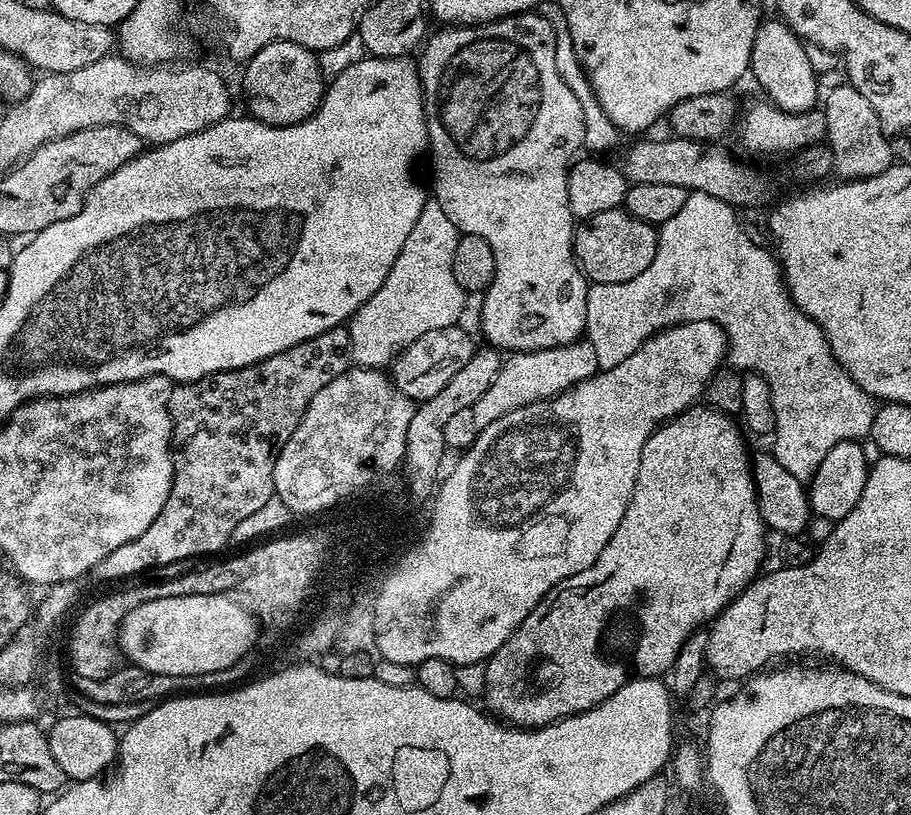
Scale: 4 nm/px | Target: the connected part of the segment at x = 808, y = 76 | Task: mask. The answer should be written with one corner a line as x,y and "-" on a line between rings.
779,18
765,19
754,38
752,47
751,75
756,75
760,88
765,92
767,99
775,104
782,112
804,114
812,107
817,107
818,75
810,66
807,57
808,48
802,43
799,36

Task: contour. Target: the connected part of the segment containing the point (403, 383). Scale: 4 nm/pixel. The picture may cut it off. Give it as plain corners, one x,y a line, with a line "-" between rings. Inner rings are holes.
460,326
435,328
422,334
422,338
407,341
403,345
404,353
393,362
390,379
396,389
403,396
409,396
413,402
429,400
434,398
434,394
446,390
450,378
454,378
454,374
458,374
458,370
470,362
477,347
477,341
472,341

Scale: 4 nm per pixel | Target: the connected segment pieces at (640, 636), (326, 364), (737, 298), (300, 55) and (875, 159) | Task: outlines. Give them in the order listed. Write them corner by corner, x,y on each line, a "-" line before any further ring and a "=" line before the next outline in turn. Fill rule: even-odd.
693,406
687,412
681,412
675,418
661,423
642,446
628,509
622,522
618,522
618,528
614,530
610,542
606,542
602,554
598,554
596,561
586,570
569,576
563,584
540,600
538,606
534,606
531,614
516,627
514,634
506,643
494,655
488,657
484,668
482,704
485,704
483,707
493,717
520,730
535,730
551,724
553,720
562,720
565,716
577,716
580,712
597,708
602,701
610,699
619,688
631,683
632,680
663,677
693,632
703,629
705,625
715,620
726,605
736,599
756,579
761,571
760,559
764,556
766,525
760,519
760,507
756,501
756,481
752,478
750,455
748,456
747,450
744,449
745,433
743,431
740,433
736,429
736,420
731,415
724,415
713,407
700,407
=
347,327
331,328
328,332
318,334
306,342
294,345
293,348
288,348
284,352
261,360
259,364
252,364
248,368
234,368
230,372
218,372
214,376
204,377
203,380
184,382
173,387
172,398
168,401
168,409
172,415
172,489
166,498
166,506
162,506
162,514
158,514
158,518
154,518
154,522
150,522
150,530
146,530
146,534
142,534
134,542
126,542
126,546
118,546
118,550
106,554
106,558
97,562
94,576
100,580
120,580
123,576
136,576
139,572
146,571
147,568
160,568
163,564
176,564
179,560
190,559
191,556
204,556
207,552
216,552
219,548
229,547
231,531
238,526
238,522
243,522
250,514
257,513
274,496
276,490
274,466
278,454
282,450
282,446
286,446
286,442
292,437
294,430
298,430
314,394
318,394
318,390
322,390
322,386
334,382
334,378
338,378
343,372
348,371
350,367
348,348
350,349
350,341
=
689,191
682,210
678,210
678,214
674,214
674,218
670,218
664,224
659,225
654,262
650,262
650,266
646,266
646,270
642,270
642,274
638,274
636,280
633,280
632,283
627,286
622,284
592,284
591,287
589,287
588,297
586,298
586,339
593,344
597,366
600,370
603,370
618,366
618,362
630,358
630,354
637,352
640,345
643,344
648,337
656,335
658,330
663,330
674,324
686,324
690,320
714,321
724,329
724,335
728,337
727,363
736,370
748,368
744,370
752,374
759,373
759,375
768,381
770,411
776,420
776,427
774,429
774,437
776,436
774,455
776,461
779,462
787,472
794,474
794,478
798,478
802,482
808,482
811,481
812,475
818,470
822,458
826,458
826,454
830,454
830,450
834,450
834,446
838,446
838,442
846,442
847,440
860,442
871,433
872,419
876,413
874,400
864,389
856,385
856,381
848,375
848,371
845,370
844,365
836,359
836,355
832,353
832,345
829,344
824,329
821,328
815,320
811,320
809,316
805,316
804,313
792,303
782,279
782,269
777,257
773,255
769,249
768,253
762,245
755,244
755,242
744,233
744,228
740,225
740,220
736,217
736,212
737,209
733,207
733,205
725,202
725,200
719,200
705,192
=
274,40
252,55
244,68
244,100
251,119
285,128
316,115
326,91
326,77
320,72
317,53
289,40
=
843,82
829,91
822,100
824,113
822,119
826,129
827,147
832,150
832,167
835,175
845,181
865,180
871,176
877,176
892,167
894,157
889,137
882,130
878,114
866,98
851,84

